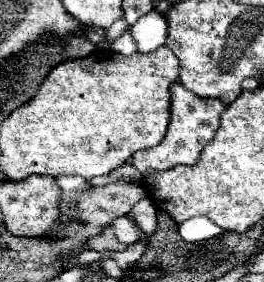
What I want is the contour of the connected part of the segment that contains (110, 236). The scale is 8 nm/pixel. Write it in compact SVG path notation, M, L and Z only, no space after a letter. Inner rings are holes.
M106 227L102 233L90 237L86 241L86 249L92 249L92 251L120 251L120 241L116 239L114 235L114 229L112 227Z

